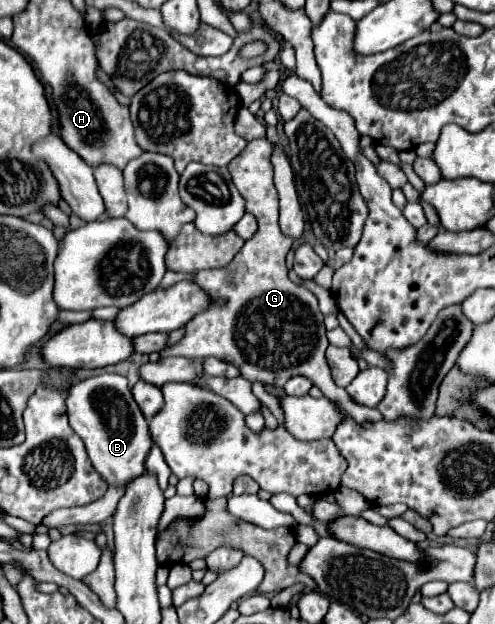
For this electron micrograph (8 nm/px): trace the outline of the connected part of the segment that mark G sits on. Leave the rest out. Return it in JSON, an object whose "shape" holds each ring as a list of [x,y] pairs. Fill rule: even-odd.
{"shape":[[[256,138],[252,142],[248,142],[248,146],[244,148],[244,152],[240,156],[236,156],[230,164],[228,170],[232,174],[232,180],[240,192],[240,196],[246,200],[246,212],[254,214],[258,220],[258,230],[256,234],[244,242],[242,250],[234,256],[234,260],[224,266],[224,268],[214,268],[214,270],[202,270],[200,274],[196,274],[196,282],[200,288],[204,288],[210,296],[216,298],[224,298],[226,304],[224,306],[210,306],[206,312],[196,314],[186,326],[186,334],[184,338],[174,344],[168,346],[160,352],[162,358],[166,356],[198,356],[202,352],[212,352],[212,356],[220,358],[218,354],[224,352],[224,360],[228,360],[228,340],[232,340],[232,364],[238,366],[240,374],[254,382],[260,380],[264,386],[274,386],[280,388],[284,386],[284,382],[292,376],[306,376],[308,380],[314,382],[314,386],[318,386],[322,390],[322,394],[328,400],[340,402],[344,412],[348,412],[356,422],[380,422],[382,414],[376,408],[366,408],[360,406],[356,402],[352,402],[352,398],[346,394],[344,388],[338,388],[332,378],[330,378],[330,368],[326,362],[326,328],[324,328],[324,314],[318,308],[318,298],[304,286],[294,284],[288,278],[288,268],[286,268],[286,254],[290,252],[290,240],[284,238],[284,234],[280,234],[280,226],[278,226],[278,192],[274,186],[274,168],[270,162],[272,156],[272,144],[266,138]],[[232,316],[232,336],[228,336],[226,332],[226,320],[230,320]]]}

